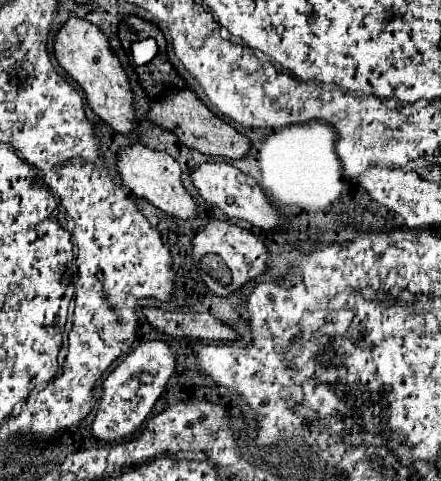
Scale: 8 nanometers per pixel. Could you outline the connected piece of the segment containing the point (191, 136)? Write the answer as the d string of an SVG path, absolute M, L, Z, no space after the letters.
M189 89L169 91L163 97L151 101L149 119L155 125L173 131L183 145L187 145L187 147L191 147L191 149L195 149L203 155L221 155L221 157L227 157L227 159L241 159L251 149L249 137L235 131L229 123L225 123L221 117L217 117L213 111L209 111L203 105L203 101Z

